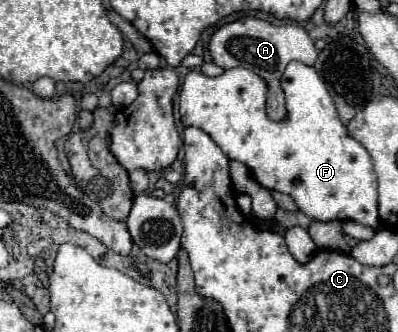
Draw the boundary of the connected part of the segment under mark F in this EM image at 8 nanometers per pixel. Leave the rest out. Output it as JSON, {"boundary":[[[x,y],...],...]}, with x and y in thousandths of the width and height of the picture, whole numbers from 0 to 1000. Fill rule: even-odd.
{"boundary":[[[726,187],[711,217],[711,277],[721,307],[721,361],[686,367],[666,343],[671,247],[651,223],[621,205],[580,205],[545,235],[525,235],[505,217],[480,211],[455,259],[450,343],[465,380],[505,380],[555,440],[570,476],[611,488],[661,566],[726,584],[741,602],[746,627],[781,663],[887,663],[947,693],[947,530],[932,470],[897,422],[872,404],[872,386],[857,373],[837,301],[827,295],[827,277],[791,205],[761,187]],[[741,536],[751,536],[756,554],[736,554]]]}

